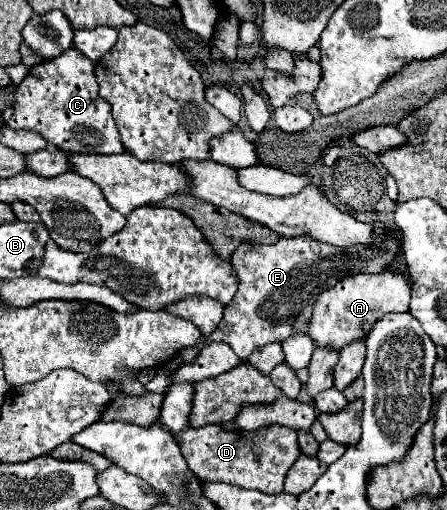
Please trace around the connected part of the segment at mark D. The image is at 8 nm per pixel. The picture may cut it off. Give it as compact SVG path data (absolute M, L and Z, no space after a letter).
M208 424L202 428L188 428L176 438L188 468L204 482L224 482L240 488L260 490L264 494L280 494L284 488L286 472L302 454L298 448L298 434L284 426L268 428L268 444L258 444L252 440L252 432L224 430L218 424Z

